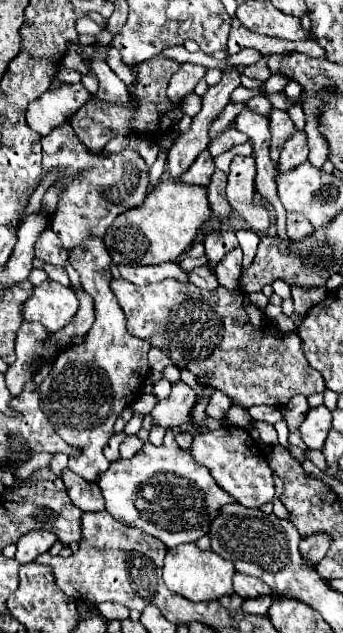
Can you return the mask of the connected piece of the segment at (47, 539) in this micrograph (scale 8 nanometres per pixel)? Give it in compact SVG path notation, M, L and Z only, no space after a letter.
M32 530L32 532L26 532L16 544L18 544L18 550L16 550L16 560L20 564L28 564L32 562L36 556L44 554L50 550L50 546L56 542L56 534L50 532L50 530Z

